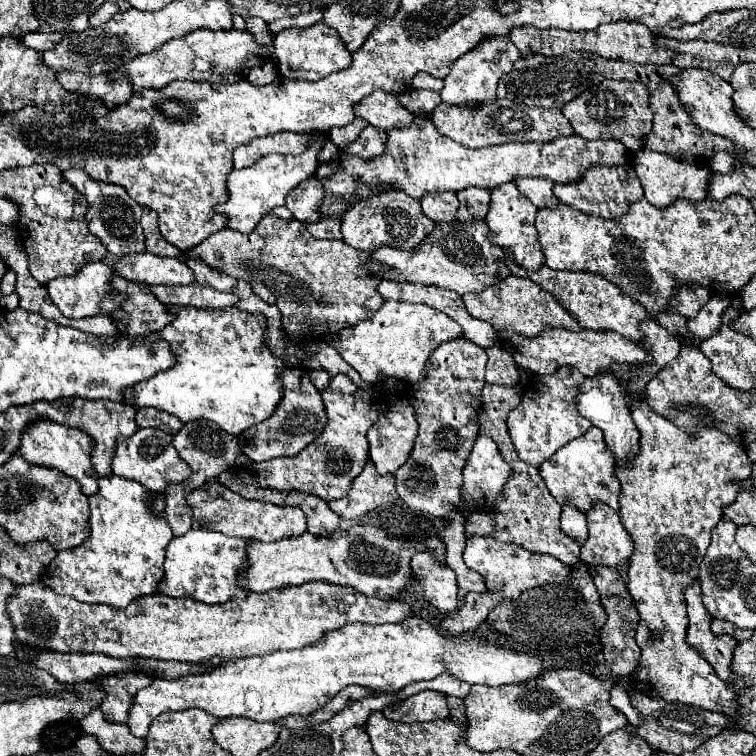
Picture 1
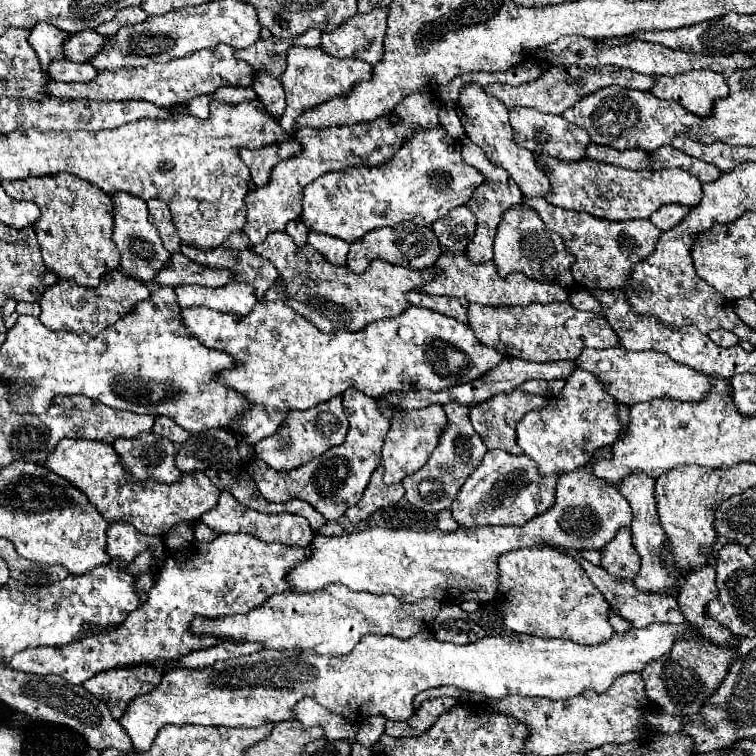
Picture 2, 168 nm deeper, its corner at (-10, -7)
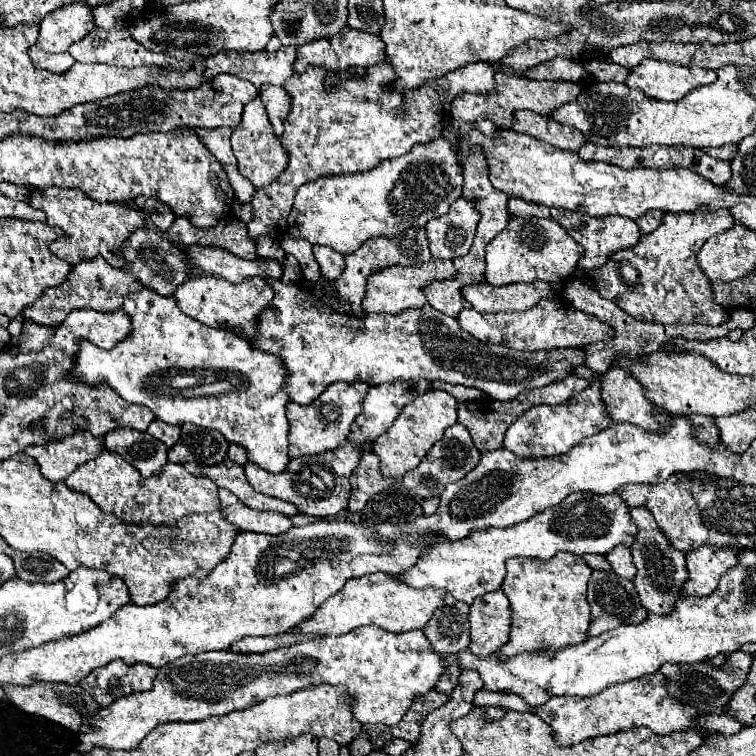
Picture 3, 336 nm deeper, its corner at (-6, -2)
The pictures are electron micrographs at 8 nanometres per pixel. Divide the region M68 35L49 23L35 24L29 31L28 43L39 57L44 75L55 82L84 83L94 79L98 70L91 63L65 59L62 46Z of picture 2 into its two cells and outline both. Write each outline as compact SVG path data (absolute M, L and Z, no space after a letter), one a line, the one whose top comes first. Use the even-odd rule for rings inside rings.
M49 23L35 24L34 28L29 31L28 43L39 57L44 75L48 76L48 64L51 64L52 60L62 60L64 58L62 46L68 35L62 29Z
M52 60L48 64L48 76L55 82L84 83L97 77L98 70L91 63L79 63L66 60Z

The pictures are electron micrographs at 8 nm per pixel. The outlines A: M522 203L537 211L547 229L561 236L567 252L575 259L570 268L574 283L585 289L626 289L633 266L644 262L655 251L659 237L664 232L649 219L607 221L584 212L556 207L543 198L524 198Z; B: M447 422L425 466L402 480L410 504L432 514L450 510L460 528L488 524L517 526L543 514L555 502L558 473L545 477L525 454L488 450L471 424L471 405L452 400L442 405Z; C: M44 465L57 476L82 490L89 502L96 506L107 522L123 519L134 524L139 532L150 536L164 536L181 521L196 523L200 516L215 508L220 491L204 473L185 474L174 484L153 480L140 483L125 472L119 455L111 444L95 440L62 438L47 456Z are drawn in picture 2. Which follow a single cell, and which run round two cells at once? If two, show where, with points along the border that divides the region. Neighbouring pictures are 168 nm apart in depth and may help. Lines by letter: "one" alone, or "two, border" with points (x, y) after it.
A: one
B: two, border (488, 450), (462, 484), (451, 502), (450, 509)
C: one

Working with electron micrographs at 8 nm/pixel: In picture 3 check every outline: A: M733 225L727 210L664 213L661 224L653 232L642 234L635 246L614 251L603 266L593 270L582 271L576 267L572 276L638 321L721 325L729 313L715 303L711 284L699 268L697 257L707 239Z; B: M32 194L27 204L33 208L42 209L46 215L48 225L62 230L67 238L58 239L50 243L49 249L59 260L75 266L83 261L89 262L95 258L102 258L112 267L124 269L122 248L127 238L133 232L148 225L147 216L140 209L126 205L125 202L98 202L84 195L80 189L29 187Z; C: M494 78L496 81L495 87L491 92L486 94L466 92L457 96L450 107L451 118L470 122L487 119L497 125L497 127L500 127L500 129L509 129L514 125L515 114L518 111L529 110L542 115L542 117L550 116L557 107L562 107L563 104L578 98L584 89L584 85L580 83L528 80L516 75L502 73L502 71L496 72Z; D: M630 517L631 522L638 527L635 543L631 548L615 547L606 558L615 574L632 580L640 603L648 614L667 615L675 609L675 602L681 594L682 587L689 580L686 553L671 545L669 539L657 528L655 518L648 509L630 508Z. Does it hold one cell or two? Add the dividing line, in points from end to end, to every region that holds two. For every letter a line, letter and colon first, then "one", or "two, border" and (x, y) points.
A: one
B: one
C: one
D: two, border (630, 548), (630, 555), (636, 569), (633, 579)

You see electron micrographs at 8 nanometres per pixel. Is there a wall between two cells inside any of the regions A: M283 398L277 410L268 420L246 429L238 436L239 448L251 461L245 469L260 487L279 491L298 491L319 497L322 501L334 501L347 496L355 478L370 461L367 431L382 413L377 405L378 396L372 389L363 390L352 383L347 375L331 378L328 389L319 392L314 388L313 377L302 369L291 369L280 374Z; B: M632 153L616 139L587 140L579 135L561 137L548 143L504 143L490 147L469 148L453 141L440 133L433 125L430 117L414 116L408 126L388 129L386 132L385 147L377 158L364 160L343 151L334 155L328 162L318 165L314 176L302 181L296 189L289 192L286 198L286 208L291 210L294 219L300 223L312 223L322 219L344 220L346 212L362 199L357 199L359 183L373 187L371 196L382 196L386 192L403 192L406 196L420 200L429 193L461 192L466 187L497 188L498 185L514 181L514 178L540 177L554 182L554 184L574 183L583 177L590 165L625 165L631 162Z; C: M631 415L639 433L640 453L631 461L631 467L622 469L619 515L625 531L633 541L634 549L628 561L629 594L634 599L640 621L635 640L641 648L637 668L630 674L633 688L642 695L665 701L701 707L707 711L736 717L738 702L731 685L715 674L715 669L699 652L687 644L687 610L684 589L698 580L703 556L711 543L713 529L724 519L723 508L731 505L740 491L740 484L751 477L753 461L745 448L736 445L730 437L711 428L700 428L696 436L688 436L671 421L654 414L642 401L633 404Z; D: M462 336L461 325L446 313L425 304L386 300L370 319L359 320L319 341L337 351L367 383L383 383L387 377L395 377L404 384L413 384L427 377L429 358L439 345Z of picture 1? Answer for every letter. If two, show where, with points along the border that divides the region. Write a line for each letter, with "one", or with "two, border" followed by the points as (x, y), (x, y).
A: two, border (321, 392), (328, 420), (316, 439), (293, 456), (278, 456), (253, 462)
B: two, border (314, 176), (320, 184), (322, 192), (316, 210), (320, 217)
C: one
D: one

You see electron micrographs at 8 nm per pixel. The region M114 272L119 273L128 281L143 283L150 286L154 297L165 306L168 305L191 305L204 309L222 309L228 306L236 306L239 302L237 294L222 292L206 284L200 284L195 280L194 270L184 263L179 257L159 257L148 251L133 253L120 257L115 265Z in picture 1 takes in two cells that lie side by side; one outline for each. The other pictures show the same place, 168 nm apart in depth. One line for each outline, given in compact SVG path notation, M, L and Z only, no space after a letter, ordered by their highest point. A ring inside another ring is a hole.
M148 251L120 257L114 272L128 281L154 285L190 285L195 280L194 270L179 257L159 257Z
M197 280L190 285L154 285L150 286L150 291L165 306L191 305L204 309L222 309L236 306L239 302L237 294L219 291Z

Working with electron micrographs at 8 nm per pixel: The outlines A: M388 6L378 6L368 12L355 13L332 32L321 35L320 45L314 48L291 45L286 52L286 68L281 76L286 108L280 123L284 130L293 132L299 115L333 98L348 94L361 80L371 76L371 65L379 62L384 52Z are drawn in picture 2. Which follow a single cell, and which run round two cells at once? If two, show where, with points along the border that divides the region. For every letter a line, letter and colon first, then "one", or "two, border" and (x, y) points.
A: two, border (320, 44), (330, 55), (337, 55), (340, 58), (359, 58), (370, 65)

